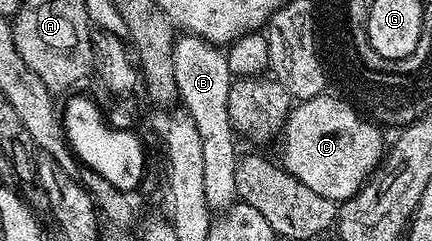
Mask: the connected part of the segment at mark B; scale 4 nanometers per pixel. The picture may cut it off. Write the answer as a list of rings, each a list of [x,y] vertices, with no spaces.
[[[179,35],[175,38],[173,47],[173,69],[175,71],[175,82],[179,88],[178,100],[182,108],[192,117],[197,125],[198,134],[201,135],[202,154],[205,165],[205,199],[211,211],[227,211],[236,204],[235,176],[240,158],[235,157],[235,140],[237,134],[229,119],[229,91],[233,75],[229,71],[227,54],[220,46],[213,45],[203,37],[194,35]]]

